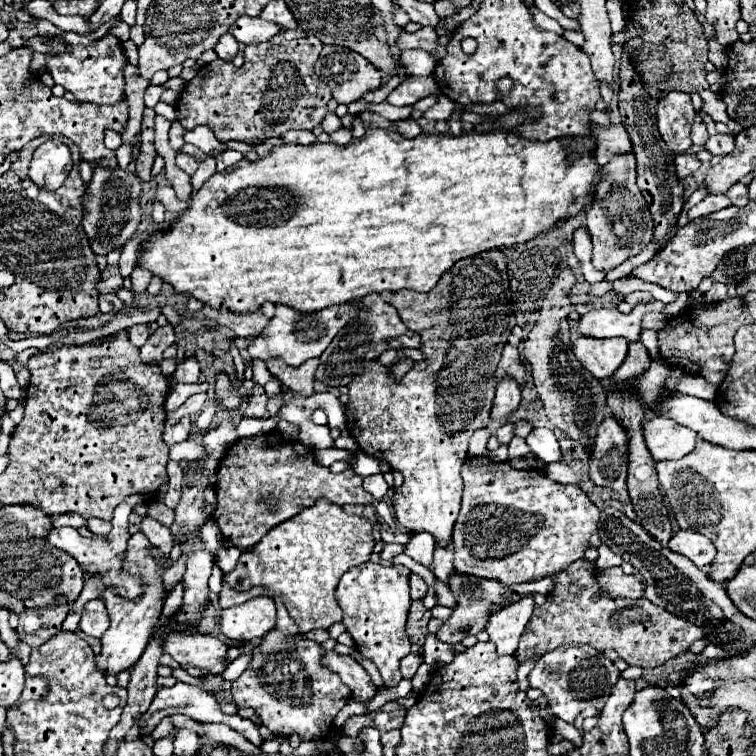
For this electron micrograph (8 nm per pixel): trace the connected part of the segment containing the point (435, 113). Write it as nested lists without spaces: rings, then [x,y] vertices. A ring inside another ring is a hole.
[[[440,94],[437,103],[424,112],[423,117],[432,121],[447,121],[455,109],[455,102]]]

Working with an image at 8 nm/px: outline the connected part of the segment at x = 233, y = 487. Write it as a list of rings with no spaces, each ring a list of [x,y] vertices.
[[[257,433],[251,437],[241,437],[227,453],[227,457],[221,461],[219,465],[219,473],[217,473],[217,485],[215,485],[215,495],[217,495],[217,505],[215,505],[215,513],[213,519],[225,539],[227,545],[233,545],[241,551],[251,551],[255,549],[255,545],[263,539],[265,533],[269,533],[275,525],[295,517],[297,513],[301,513],[301,509],[315,505],[317,499],[325,497],[331,503],[337,505],[369,505],[373,501],[373,497],[363,489],[363,481],[359,475],[353,473],[353,469],[343,471],[343,473],[331,473],[327,467],[319,465],[315,461],[313,449],[305,447],[299,441],[285,441],[275,449],[269,447],[269,433]]]

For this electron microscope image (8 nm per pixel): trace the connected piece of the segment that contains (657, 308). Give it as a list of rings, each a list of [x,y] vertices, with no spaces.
[[[659,301],[637,305],[631,313],[619,313],[617,309],[597,309],[581,315],[577,331],[583,337],[611,339],[625,337],[627,341],[639,341],[641,335],[641,317],[649,312],[663,312],[665,305]]]

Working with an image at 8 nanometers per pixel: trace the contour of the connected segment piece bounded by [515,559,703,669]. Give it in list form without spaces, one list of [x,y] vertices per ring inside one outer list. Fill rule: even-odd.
[[[573,561],[573,565],[567,569],[553,573],[553,581],[555,587],[547,593],[547,601],[541,607],[537,605],[533,611],[527,637],[521,639],[515,653],[517,663],[523,663],[529,657],[541,657],[543,653],[553,651],[565,643],[587,643],[599,651],[611,647],[629,665],[653,669],[685,653],[693,641],[703,637],[703,631],[697,625],[691,625],[681,617],[667,613],[665,609],[659,609],[647,599],[613,599],[603,593],[599,601],[593,601],[593,595],[599,591],[597,567],[593,561]]]

